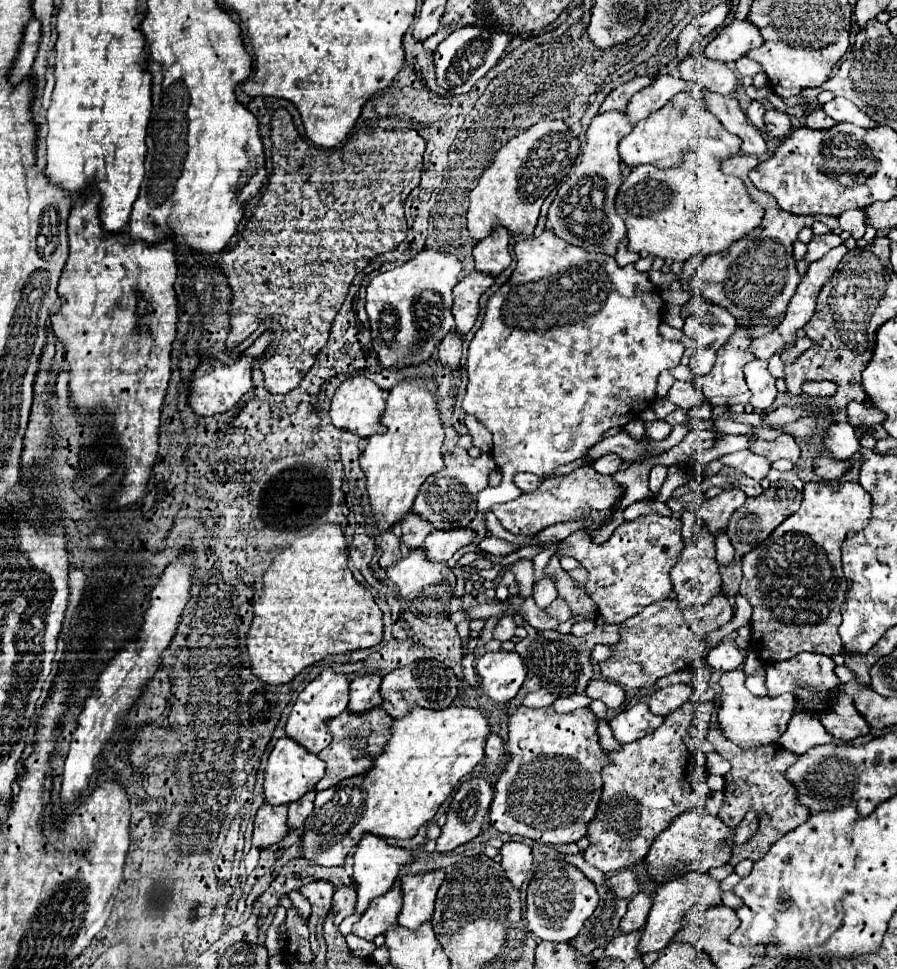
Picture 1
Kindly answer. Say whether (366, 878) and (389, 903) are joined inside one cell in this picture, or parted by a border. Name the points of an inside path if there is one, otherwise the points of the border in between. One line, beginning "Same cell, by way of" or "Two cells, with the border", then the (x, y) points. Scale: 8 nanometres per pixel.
Two cells, with the border (352, 934), (353, 925), (361, 919), (361, 915), (369, 907), (369, 903), (375, 897), (387, 893), (394, 885), (394, 882), (399, 881)

